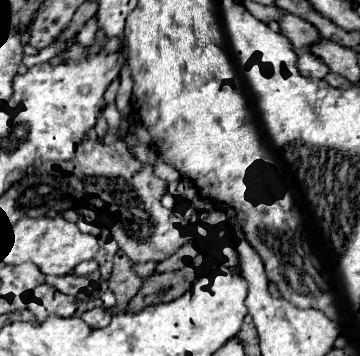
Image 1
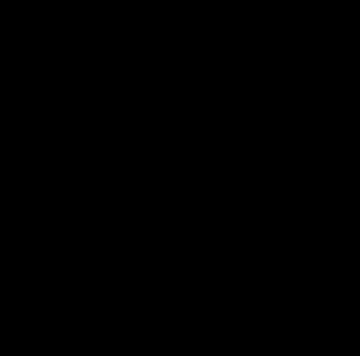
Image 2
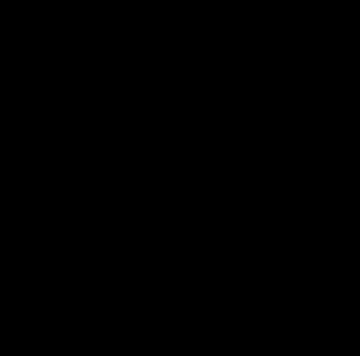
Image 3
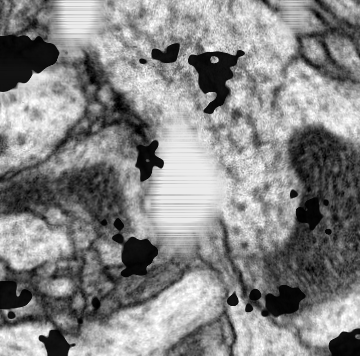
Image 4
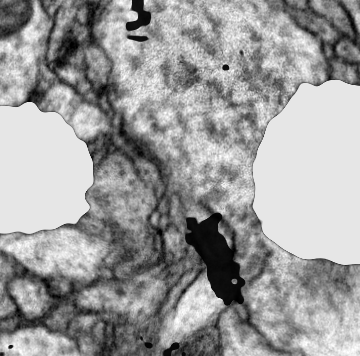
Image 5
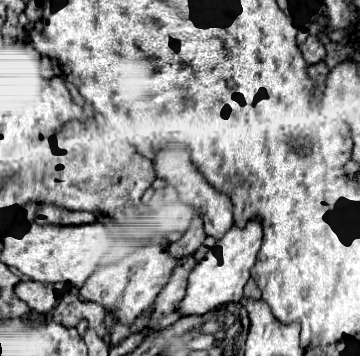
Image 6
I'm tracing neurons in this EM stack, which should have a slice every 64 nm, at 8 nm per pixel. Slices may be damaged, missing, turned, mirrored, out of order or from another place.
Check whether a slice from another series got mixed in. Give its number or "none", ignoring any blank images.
none

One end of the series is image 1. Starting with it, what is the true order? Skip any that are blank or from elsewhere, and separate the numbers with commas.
1, 4, 5, 6

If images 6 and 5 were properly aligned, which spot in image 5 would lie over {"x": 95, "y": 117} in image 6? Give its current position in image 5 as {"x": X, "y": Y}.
{"x": 120, "y": 129}

